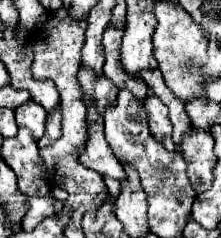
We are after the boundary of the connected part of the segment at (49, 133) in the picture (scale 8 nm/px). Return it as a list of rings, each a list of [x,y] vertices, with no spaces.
[[[60,105],[52,111],[48,111],[48,119],[46,119],[46,133],[44,137],[38,141],[38,147],[46,147],[52,145],[56,139],[60,139],[60,121],[62,121],[62,111]]]

